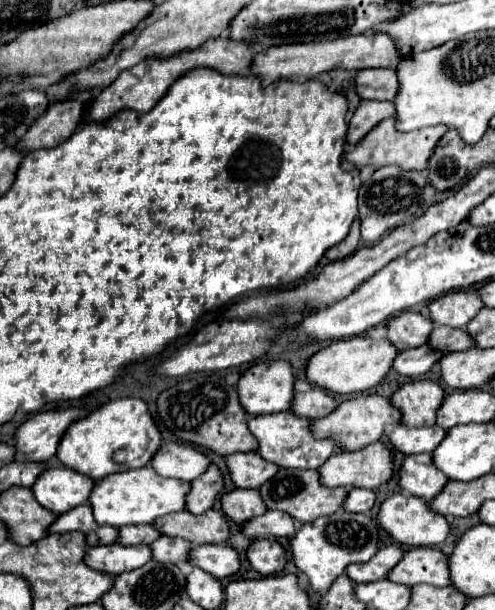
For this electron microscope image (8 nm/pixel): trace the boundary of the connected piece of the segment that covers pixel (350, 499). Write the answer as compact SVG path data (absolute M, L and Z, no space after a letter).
M350 488L346 502L342 504L342 508L350 512L368 512L372 506L374 506L374 492L364 488Z

